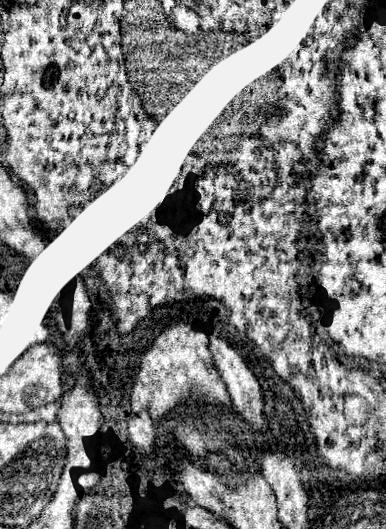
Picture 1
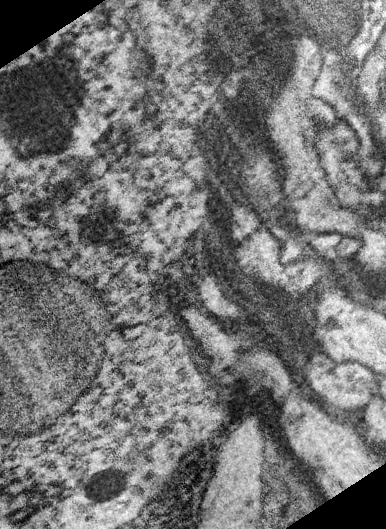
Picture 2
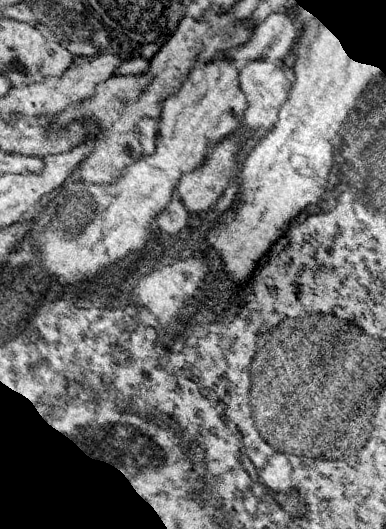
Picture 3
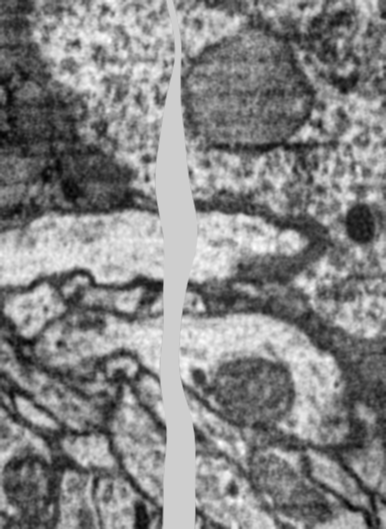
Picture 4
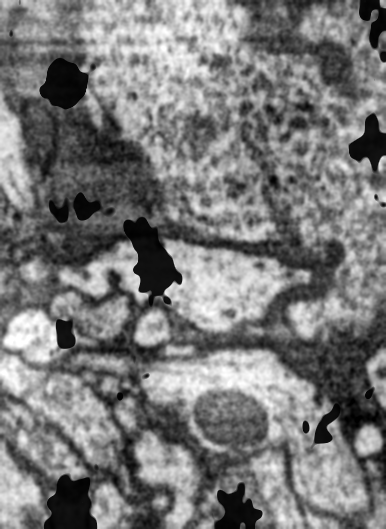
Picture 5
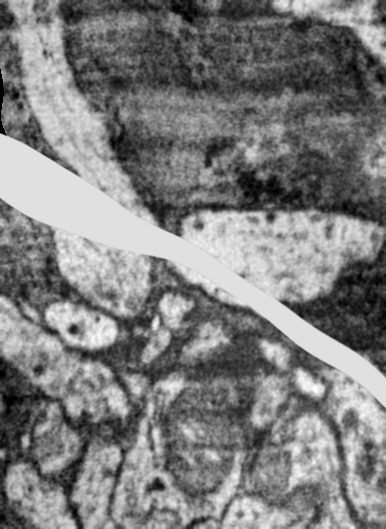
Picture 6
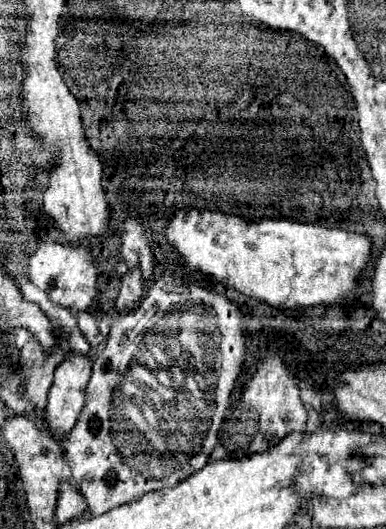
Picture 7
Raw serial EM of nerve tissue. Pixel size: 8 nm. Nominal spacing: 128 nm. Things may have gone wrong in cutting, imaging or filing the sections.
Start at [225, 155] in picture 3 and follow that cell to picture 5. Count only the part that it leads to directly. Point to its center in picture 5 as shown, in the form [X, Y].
[107, 321]

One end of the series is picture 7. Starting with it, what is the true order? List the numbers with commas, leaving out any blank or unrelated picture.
7, 6, 5, 4, 3, 2, 1

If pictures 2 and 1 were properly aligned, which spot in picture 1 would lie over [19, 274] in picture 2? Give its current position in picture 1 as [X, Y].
[289, 121]

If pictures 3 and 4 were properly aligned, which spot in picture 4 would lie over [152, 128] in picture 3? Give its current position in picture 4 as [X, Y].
[113, 383]

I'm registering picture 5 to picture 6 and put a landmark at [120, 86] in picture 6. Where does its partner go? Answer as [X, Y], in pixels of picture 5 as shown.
[71, 121]

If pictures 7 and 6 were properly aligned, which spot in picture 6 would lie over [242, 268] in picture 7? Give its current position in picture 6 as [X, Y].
[281, 265]

